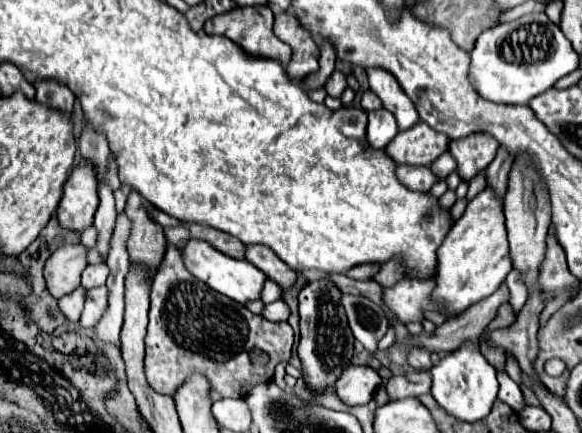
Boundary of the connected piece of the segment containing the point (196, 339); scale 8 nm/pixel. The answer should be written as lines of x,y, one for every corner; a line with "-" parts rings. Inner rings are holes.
167,246
167,256
155,274
151,284
151,308
149,308
149,332
145,338
147,356
145,356
145,376
149,386
155,392
165,396
175,396
177,388
187,382
193,374
203,374
211,388
211,402
223,398
243,398
247,388
267,382
273,378
273,370
281,360
291,358
293,348
293,328
289,322
269,322
263,316
253,314
243,304
211,290
207,284
197,280
183,266
183,258
177,246

